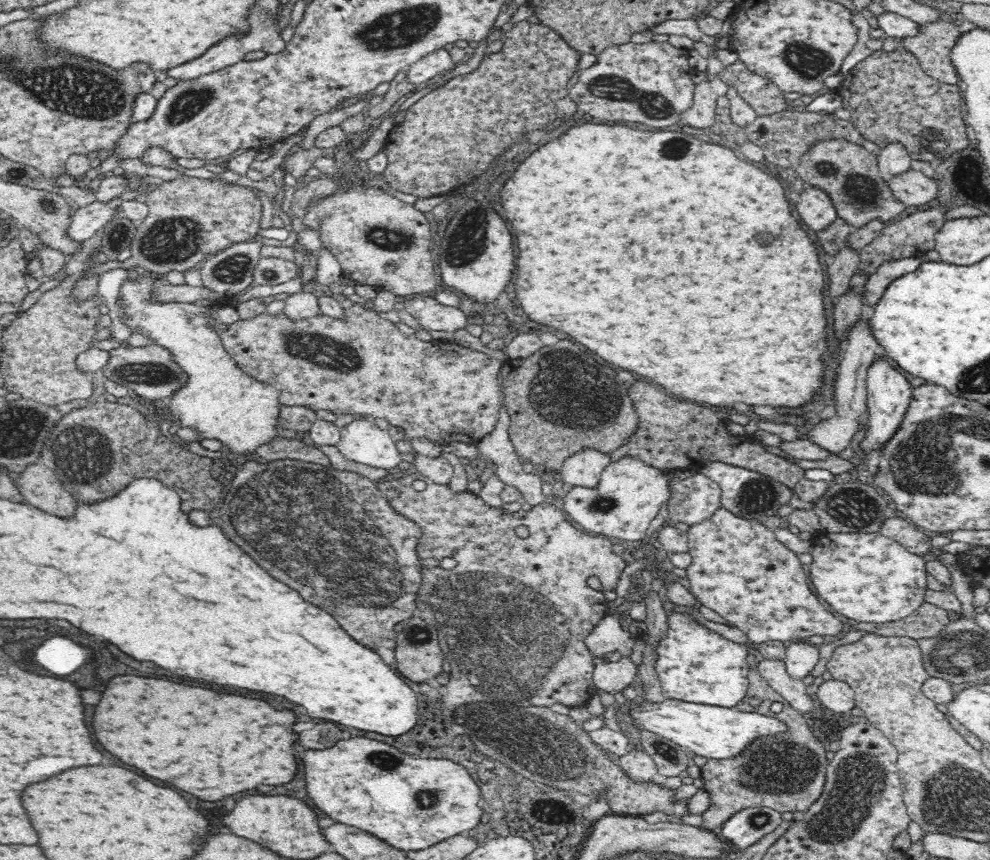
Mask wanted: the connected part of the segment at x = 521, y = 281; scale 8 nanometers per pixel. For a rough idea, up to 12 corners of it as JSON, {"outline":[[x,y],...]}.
{"outline":[[582,124],[500,190],[518,306],[712,406],[814,401],[784,188]]}

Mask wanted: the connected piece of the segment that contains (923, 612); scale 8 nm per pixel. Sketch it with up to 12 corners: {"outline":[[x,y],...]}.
{"outline":[[926,601],[912,615],[884,624],[859,622],[853,630],[885,637],[936,636],[947,612]]}

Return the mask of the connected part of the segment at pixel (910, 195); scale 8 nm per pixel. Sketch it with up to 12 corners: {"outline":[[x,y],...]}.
{"outline":[[915,169],[886,177],[894,197],[917,208],[938,196],[938,185]]}

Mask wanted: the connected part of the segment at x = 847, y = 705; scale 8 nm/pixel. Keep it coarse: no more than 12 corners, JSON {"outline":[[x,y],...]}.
{"outline":[[834,678],[817,686],[820,704],[834,713],[857,706],[853,688]]}

